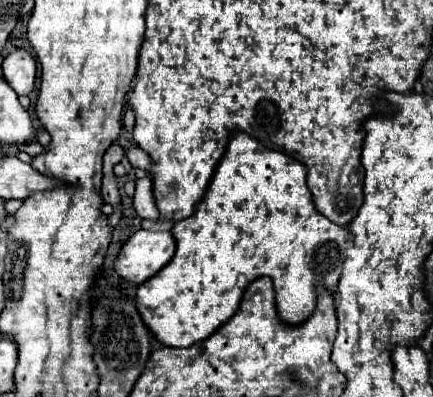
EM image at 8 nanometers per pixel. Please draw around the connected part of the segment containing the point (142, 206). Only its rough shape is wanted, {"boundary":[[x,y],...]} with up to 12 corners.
{"boundary":[[135,181],[133,207],[141,219],[157,219],[153,183]]}

